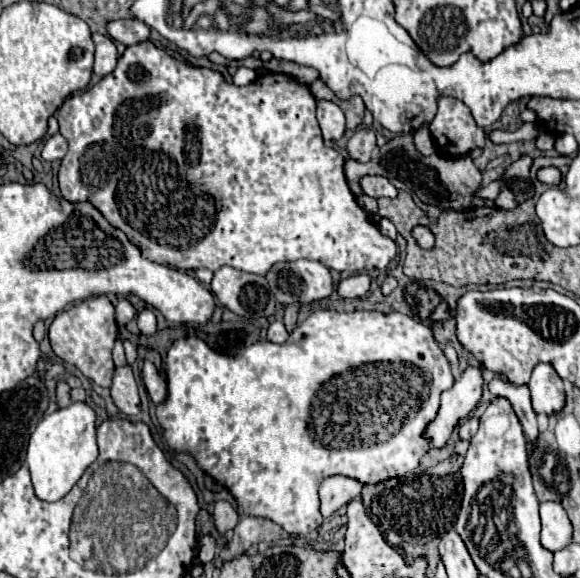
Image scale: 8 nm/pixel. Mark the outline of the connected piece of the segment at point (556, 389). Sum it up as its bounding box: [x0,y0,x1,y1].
[528,365,564,415]

